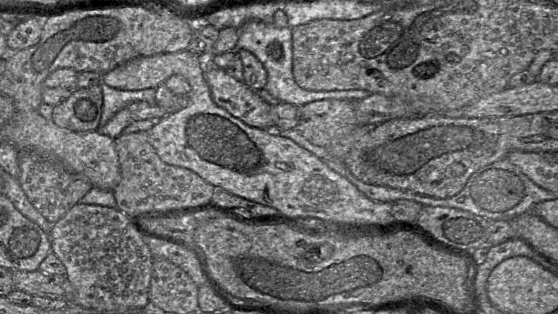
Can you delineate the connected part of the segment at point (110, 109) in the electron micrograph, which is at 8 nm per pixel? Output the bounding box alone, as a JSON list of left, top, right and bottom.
[99,83,156,127]

